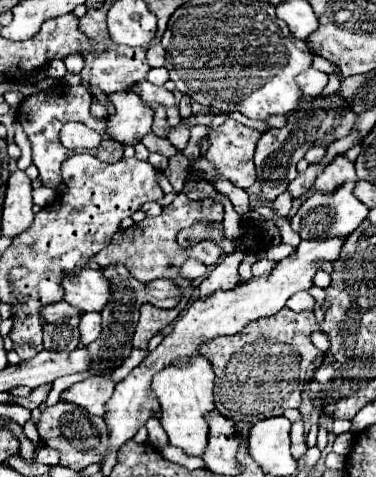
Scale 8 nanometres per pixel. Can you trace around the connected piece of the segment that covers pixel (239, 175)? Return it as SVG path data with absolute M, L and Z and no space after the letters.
M227 118L223 126L209 130L211 146L205 156L233 186L247 190L255 182L253 152L259 138L261 132Z

